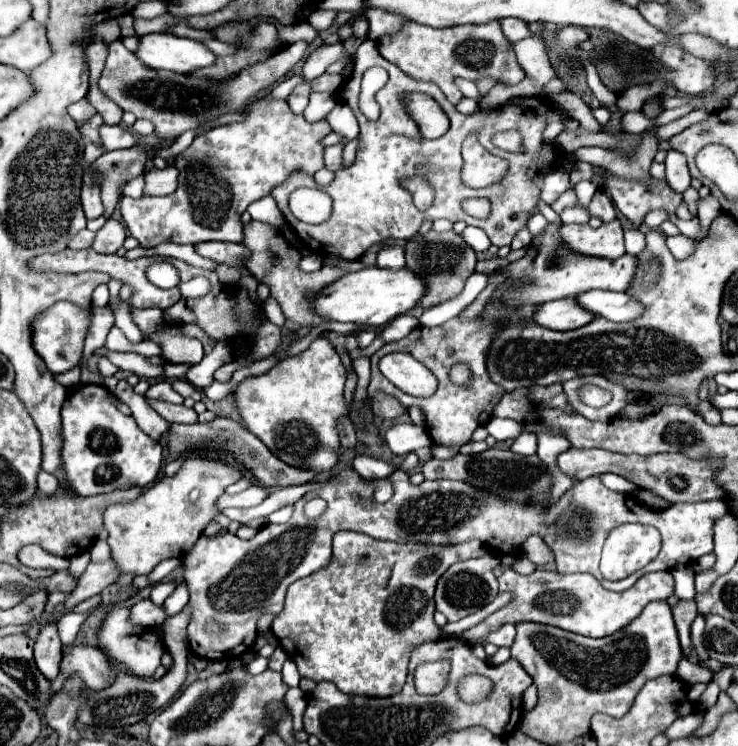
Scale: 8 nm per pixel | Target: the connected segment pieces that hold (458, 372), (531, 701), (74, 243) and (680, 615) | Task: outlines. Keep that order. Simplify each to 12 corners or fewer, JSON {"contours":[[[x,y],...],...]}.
{"contours":[[[454,365],[450,377],[458,385],[468,383],[468,367]],[[530,685],[524,692],[524,710],[531,711],[538,700],[537,688]],[[82,229],[68,245],[72,249],[92,247],[96,233]],[[680,601],[674,623],[684,655],[690,655],[690,625],[696,619],[696,603]]]}

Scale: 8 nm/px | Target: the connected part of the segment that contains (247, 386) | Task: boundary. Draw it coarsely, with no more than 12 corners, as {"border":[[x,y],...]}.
{"border":[[326,339],[244,379],[234,403],[290,467],[340,461],[346,369]]}

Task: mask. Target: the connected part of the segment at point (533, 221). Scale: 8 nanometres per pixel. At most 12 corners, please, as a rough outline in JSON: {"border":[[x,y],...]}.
{"border":[[540,213],[532,215],[527,227],[533,237],[540,235],[549,222]]}

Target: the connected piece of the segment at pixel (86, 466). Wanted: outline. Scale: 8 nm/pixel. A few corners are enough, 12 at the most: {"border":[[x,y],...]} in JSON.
{"border":[[104,387],[62,407],[62,469],[86,497],[146,487],[162,445]]}

